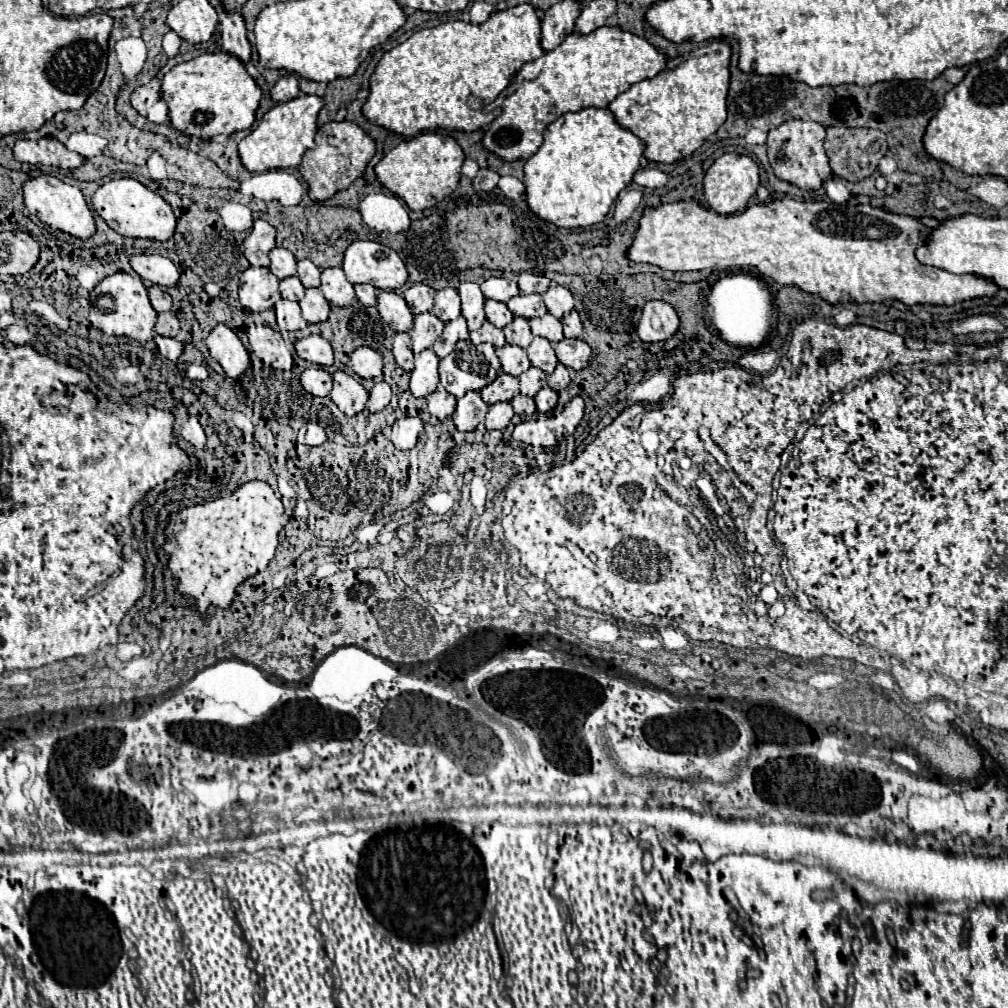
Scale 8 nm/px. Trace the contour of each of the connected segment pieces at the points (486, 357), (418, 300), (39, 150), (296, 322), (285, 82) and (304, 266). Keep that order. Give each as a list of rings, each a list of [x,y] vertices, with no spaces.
[[[456,342],[456,348],[440,360],[440,384],[462,398],[468,390],[482,390],[502,374],[500,360],[492,344]]]
[[[416,282],[414,286],[406,288],[404,292],[404,298],[410,306],[410,310],[414,314],[420,314],[420,312],[430,312],[432,310],[432,304],[434,304],[434,288],[422,284],[422,282]]]
[[[54,138],[42,140],[16,140],[14,158],[26,164],[42,164],[42,166],[56,166],[56,168],[78,168],[84,158],[76,152],[64,148],[62,142]]]
[[[278,300],[274,310],[276,310],[276,316],[278,316],[278,328],[280,330],[306,330],[308,328],[308,324],[302,318],[298,302]]]
[[[286,74],[282,76],[274,88],[272,88],[272,100],[274,102],[286,102],[286,100],[292,100],[300,94],[300,88],[298,88],[298,78],[294,74]]]
[[[300,260],[298,262],[298,278],[306,288],[320,286],[320,268],[314,266],[312,260]]]

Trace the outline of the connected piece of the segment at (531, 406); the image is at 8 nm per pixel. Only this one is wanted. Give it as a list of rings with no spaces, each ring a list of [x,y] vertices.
[[[518,394],[516,398],[512,398],[510,404],[514,406],[514,412],[520,416],[532,416],[536,412],[534,400],[530,396],[524,396],[524,394]]]

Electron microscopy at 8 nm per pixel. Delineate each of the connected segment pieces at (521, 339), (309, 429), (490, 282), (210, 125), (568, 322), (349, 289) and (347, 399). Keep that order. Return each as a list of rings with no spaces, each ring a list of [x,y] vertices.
[[[514,316],[514,320],[508,326],[504,326],[504,334],[506,334],[508,344],[516,344],[520,348],[528,348],[534,338],[528,320],[520,316]]]
[[[308,422],[306,426],[302,426],[298,430],[298,442],[306,444],[306,446],[320,446],[320,444],[326,442],[326,432],[320,424]]]
[[[492,276],[482,282],[482,292],[486,298],[498,300],[498,302],[508,302],[510,298],[520,294],[520,288],[514,280],[508,280],[504,276]]]
[[[206,52],[194,60],[182,62],[174,66],[162,80],[162,98],[170,108],[170,124],[190,138],[214,138],[218,134],[234,134],[240,130],[248,130],[256,120],[256,110],[262,100],[262,90],[256,80],[248,74],[246,66],[240,58],[226,52]]]
[[[572,310],[572,312],[562,320],[562,324],[564,324],[564,336],[566,336],[566,338],[580,338],[580,336],[582,336],[582,322],[580,322],[576,310]]]
[[[324,268],[320,290],[326,300],[336,306],[350,306],[354,300],[354,286],[346,280],[342,268]]]
[[[338,370],[334,372],[334,388],[330,392],[330,398],[344,414],[354,416],[366,408],[368,392],[364,390],[358,378],[350,376],[344,370]]]

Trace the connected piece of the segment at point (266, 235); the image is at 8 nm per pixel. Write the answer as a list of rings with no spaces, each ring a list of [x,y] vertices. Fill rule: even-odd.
[[[254,220],[252,230],[244,238],[244,256],[252,266],[268,266],[268,252],[276,246],[276,230],[264,220]]]

